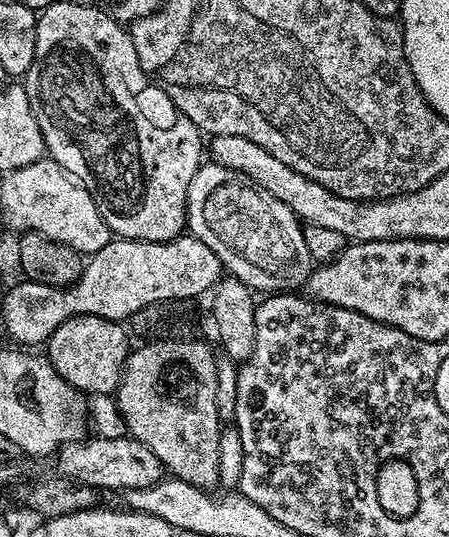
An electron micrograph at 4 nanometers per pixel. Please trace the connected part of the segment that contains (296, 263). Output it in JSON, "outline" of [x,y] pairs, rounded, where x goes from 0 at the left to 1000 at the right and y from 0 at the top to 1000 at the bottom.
{"outline":[[[470,298],[445,307],[419,352],[414,399],[425,419],[430,413],[445,421],[457,413],[474,439],[492,443],[539,486],[599,510],[615,525],[635,525],[641,531],[635,534],[670,534],[699,501],[668,408],[628,380],[628,372],[601,365],[601,358],[566,343],[557,328],[521,320],[521,313],[503,313]]]}

